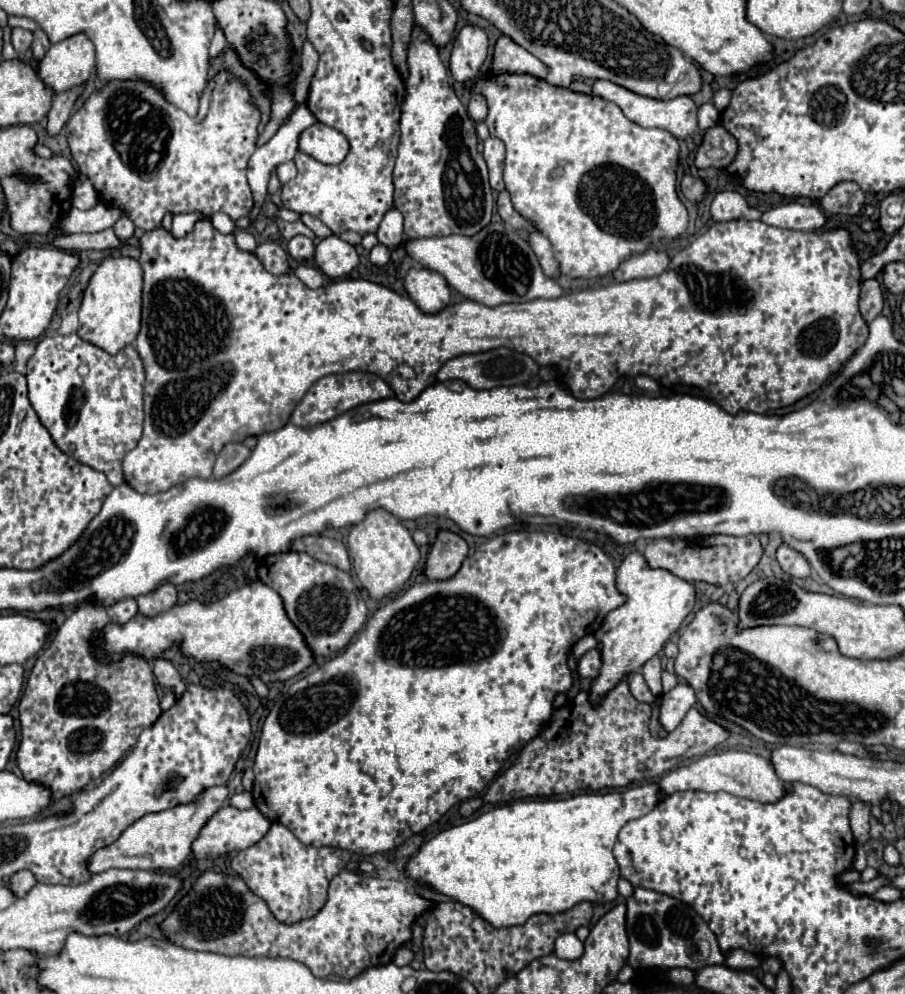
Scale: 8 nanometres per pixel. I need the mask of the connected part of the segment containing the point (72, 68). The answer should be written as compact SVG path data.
M80 32L52 44L46 56L40 60L38 74L58 94L70 90L72 86L86 84L94 64L94 44L84 32Z

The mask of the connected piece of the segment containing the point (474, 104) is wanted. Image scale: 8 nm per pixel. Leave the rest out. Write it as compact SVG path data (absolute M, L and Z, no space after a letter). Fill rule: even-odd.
M474 94L470 104L468 104L468 114L472 116L472 120L478 124L478 122L484 122L486 116L488 116L488 106L486 106L486 100L480 96L480 94Z

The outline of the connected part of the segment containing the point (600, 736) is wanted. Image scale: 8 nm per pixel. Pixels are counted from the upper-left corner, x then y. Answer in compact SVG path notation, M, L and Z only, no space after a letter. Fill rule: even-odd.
M622 680L600 702L598 708L590 706L586 692L580 692L572 702L570 712L568 708L554 712L550 724L544 726L542 732L522 748L516 762L492 782L486 796L482 800L466 800L460 806L460 814L470 816L484 802L506 804L526 796L546 798L552 794L560 796L578 790L622 788L644 778L658 778L662 772L676 768L682 760L714 750L730 736L724 726L692 708L680 726L666 736L666 740L656 740L649 732L651 713L649 704L638 702L630 694L628 680Z

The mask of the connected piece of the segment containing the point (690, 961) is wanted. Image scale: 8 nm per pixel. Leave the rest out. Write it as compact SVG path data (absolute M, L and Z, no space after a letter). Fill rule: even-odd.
M636 888L634 894L626 900L626 906L628 906L626 930L628 930L628 938L630 938L628 964L634 970L642 970L642 968L700 970L704 966L724 964L724 952L720 952L714 932L708 928L704 918L700 914L696 914L684 902L680 902L672 896L648 890L648 888ZM700 940L706 940L710 944L710 954L704 960L698 960L700 958L700 954L698 954Z

